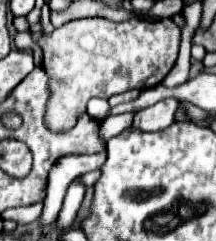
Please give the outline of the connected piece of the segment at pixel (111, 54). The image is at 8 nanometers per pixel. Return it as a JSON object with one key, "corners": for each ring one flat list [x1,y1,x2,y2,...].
{"corners":[[80,18,42,36,38,46,44,52,42,68,50,78,46,124,54,132,64,132,86,114,90,98,110,98,132,88,146,90,158,86,176,62,180,28,172,20,150,22,130,18,126,22,110,22,102,18]]}

